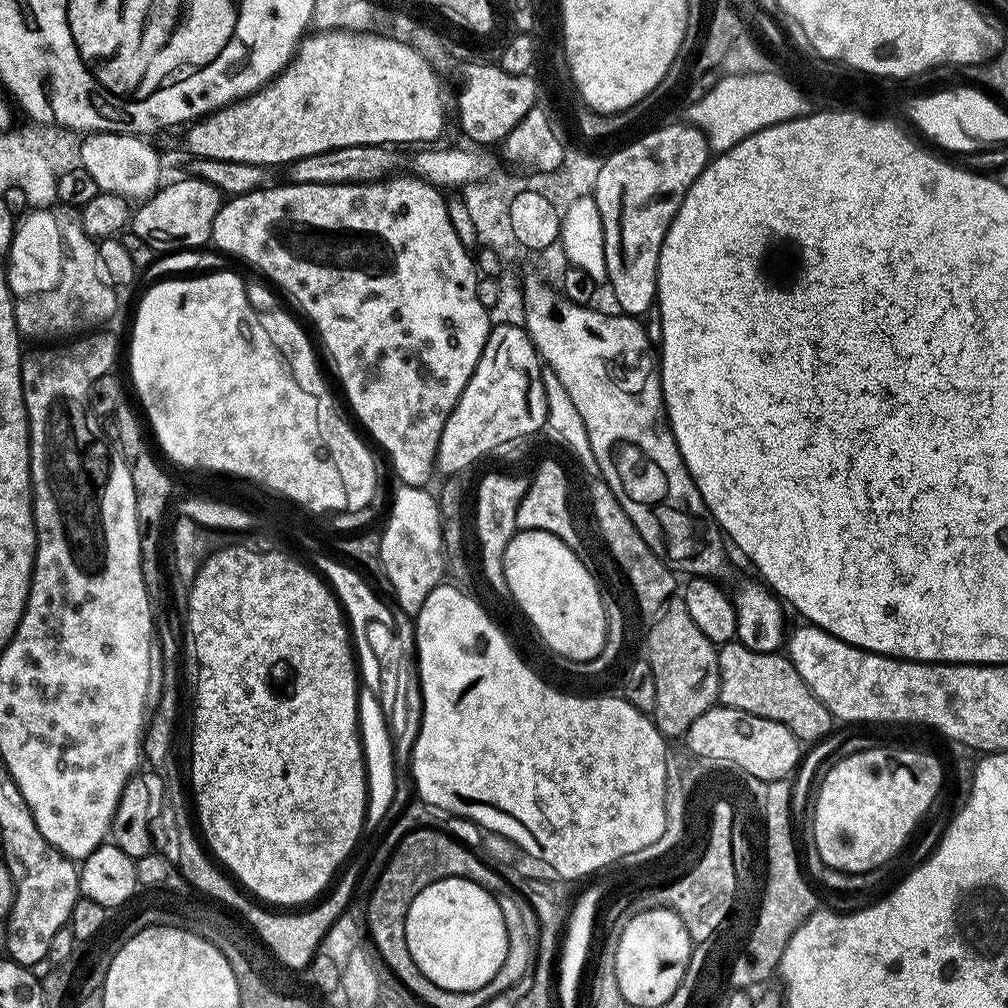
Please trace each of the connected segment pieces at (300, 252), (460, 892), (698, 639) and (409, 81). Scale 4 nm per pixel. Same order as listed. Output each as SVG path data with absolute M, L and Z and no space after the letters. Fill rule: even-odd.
M396 174L391 178L374 180L366 184L290 184L281 182L277 188L265 186L254 192L231 197L224 202L214 218L211 243L217 244L224 252L253 264L260 272L265 272L282 291L296 299L296 304L312 319L332 364L336 367L336 376L348 395L348 404L352 412L364 423L364 428L384 447L386 455L392 459L392 468L396 471L399 483L404 486L424 486L434 476L436 451L442 438L442 426L454 410L466 382L478 366L478 358L486 346L490 331L488 324L489 309L482 306L478 298L477 265L469 249L462 246L454 226L450 222L448 200L445 193L425 180L411 174Z
M446 878L426 886L410 902L410 910L405 920L406 946L418 970L444 992L472 992L496 980L502 962L506 962L508 949L508 923L502 918L499 899L487 888L478 886L469 880Z
M683 598L669 600L651 624L646 658L650 662L650 670L654 670L654 687L658 690L651 715L657 730L665 738L683 737L690 726L694 726L694 718L702 718L702 714L706 714L706 710L710 710L720 699L718 648L698 630Z
M341 30L331 32L313 31L305 35L304 39L296 45L296 52L292 56L292 63L287 64L284 69L275 76L268 84L257 92L236 100L224 108L212 112L206 117L193 121L189 127L190 131L186 136L186 146L196 158L208 158L214 160L225 160L226 162L246 162L247 164L281 164L287 166L293 164L298 158L306 158L308 155L322 154L324 151L332 151L335 148L364 146L364 145L385 145L404 146L402 144L414 144L413 146L428 146L444 132L444 96L440 93L441 77L431 68L426 58L422 58L417 50L410 44L396 41L392 35L383 34L375 36L372 30Z

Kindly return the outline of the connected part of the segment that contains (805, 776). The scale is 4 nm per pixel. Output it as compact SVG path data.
M833 731L824 737L823 740L815 741L812 748L803 753L802 759L791 777L792 799L790 801L790 811L792 813L792 838L796 841L798 855L802 861L802 867L809 877L821 889L829 888L832 892L856 892L859 888L864 888L868 884L869 877L862 872L843 872L834 870L822 862L822 854L818 854L818 846L814 842L814 810L816 809L816 792L822 786L822 778L830 774L835 761L841 760L855 750L867 747L870 740L858 733Z

